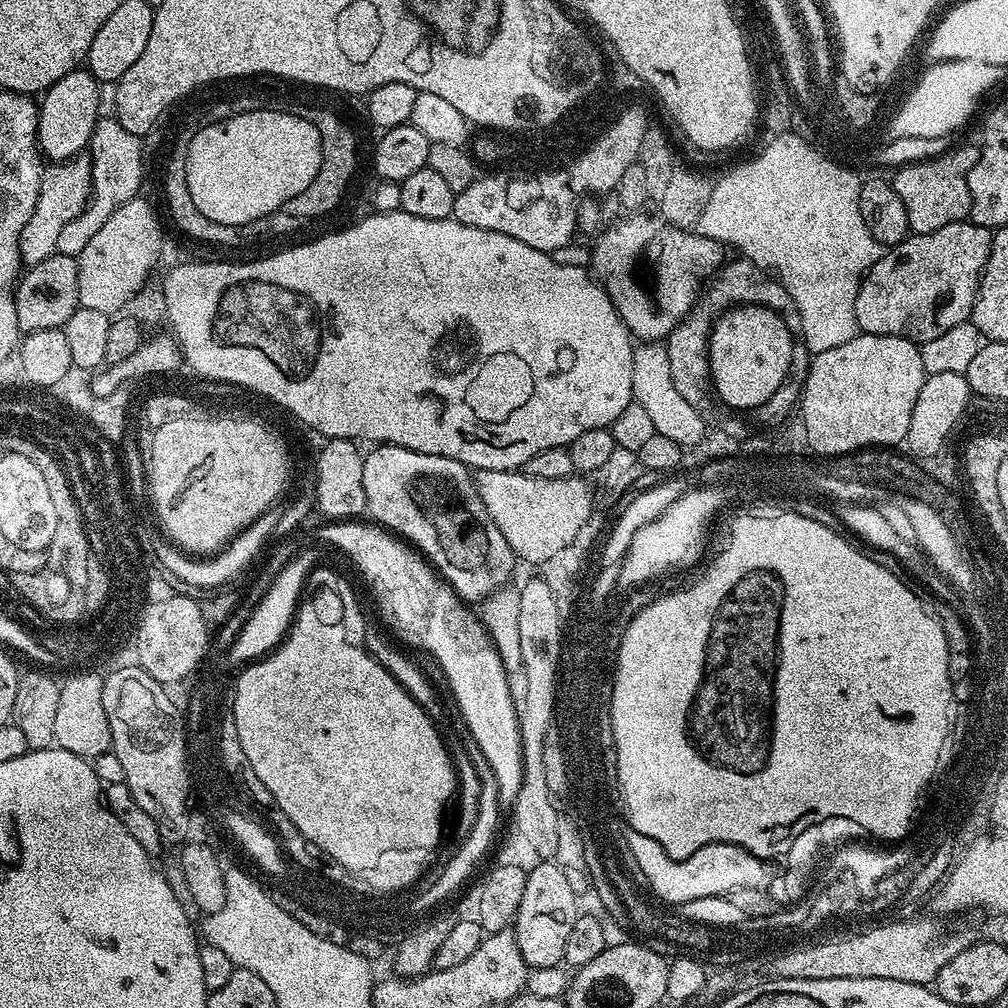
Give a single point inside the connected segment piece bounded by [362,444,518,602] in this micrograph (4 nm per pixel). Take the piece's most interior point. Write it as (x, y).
(432, 501)

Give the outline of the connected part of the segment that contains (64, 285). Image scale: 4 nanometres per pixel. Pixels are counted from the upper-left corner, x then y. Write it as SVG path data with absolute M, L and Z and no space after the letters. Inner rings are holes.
M57 254L42 258L42 262L31 265L19 277L14 295L21 333L27 334L51 328L63 329L67 319L74 314L76 308L80 307L76 257Z

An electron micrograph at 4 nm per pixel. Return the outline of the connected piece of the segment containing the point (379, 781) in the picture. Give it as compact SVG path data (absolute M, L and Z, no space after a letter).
M318 574L308 593L310 599L299 611L299 624L296 624L295 632L287 640L287 647L283 647L279 655L267 660L267 663L247 665L235 677L234 722L237 724L238 741L248 759L248 768L272 795L272 804L284 811L301 834L316 844L333 865L344 860L351 868L364 868L362 860L372 860L372 852L384 852L390 846L428 844L430 838L436 838L436 816L445 807L443 804L454 796L454 785L457 783L454 760L450 752L448 756L444 749L444 740L432 725L435 724L433 717L425 712L424 707L372 657L371 652L362 653L355 642L340 637L340 600L336 600L336 580L332 580L332 575Z

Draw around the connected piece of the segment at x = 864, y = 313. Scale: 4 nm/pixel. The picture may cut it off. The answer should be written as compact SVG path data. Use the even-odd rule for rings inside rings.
M967 219L950 222L950 226L942 226L942 230L930 234L910 234L901 244L891 245L860 284L856 299L857 329L870 336L901 336L919 346L965 323L980 292L980 275L988 261L992 233L993 229Z

